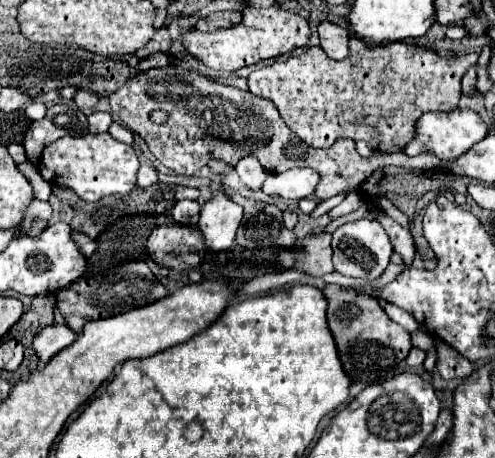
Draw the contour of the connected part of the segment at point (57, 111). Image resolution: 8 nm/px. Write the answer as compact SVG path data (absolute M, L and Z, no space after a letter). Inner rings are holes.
M57 102L47 108L47 114L43 120L31 122L25 130L23 148L27 152L27 160L37 164L39 150L43 146L55 142L63 136L81 136L87 134L87 118L81 110L71 108L67 102Z

